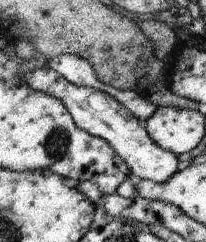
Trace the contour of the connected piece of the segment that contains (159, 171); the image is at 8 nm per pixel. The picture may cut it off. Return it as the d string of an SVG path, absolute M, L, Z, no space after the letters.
M45 66L37 69L32 75L28 75L25 80L30 87L61 99L79 128L108 141L116 149L117 154L128 164L132 176L162 183L167 182L178 171L178 156L163 150L148 135L146 129L139 124L140 120L109 93L91 87L78 87L64 79L58 72Z

